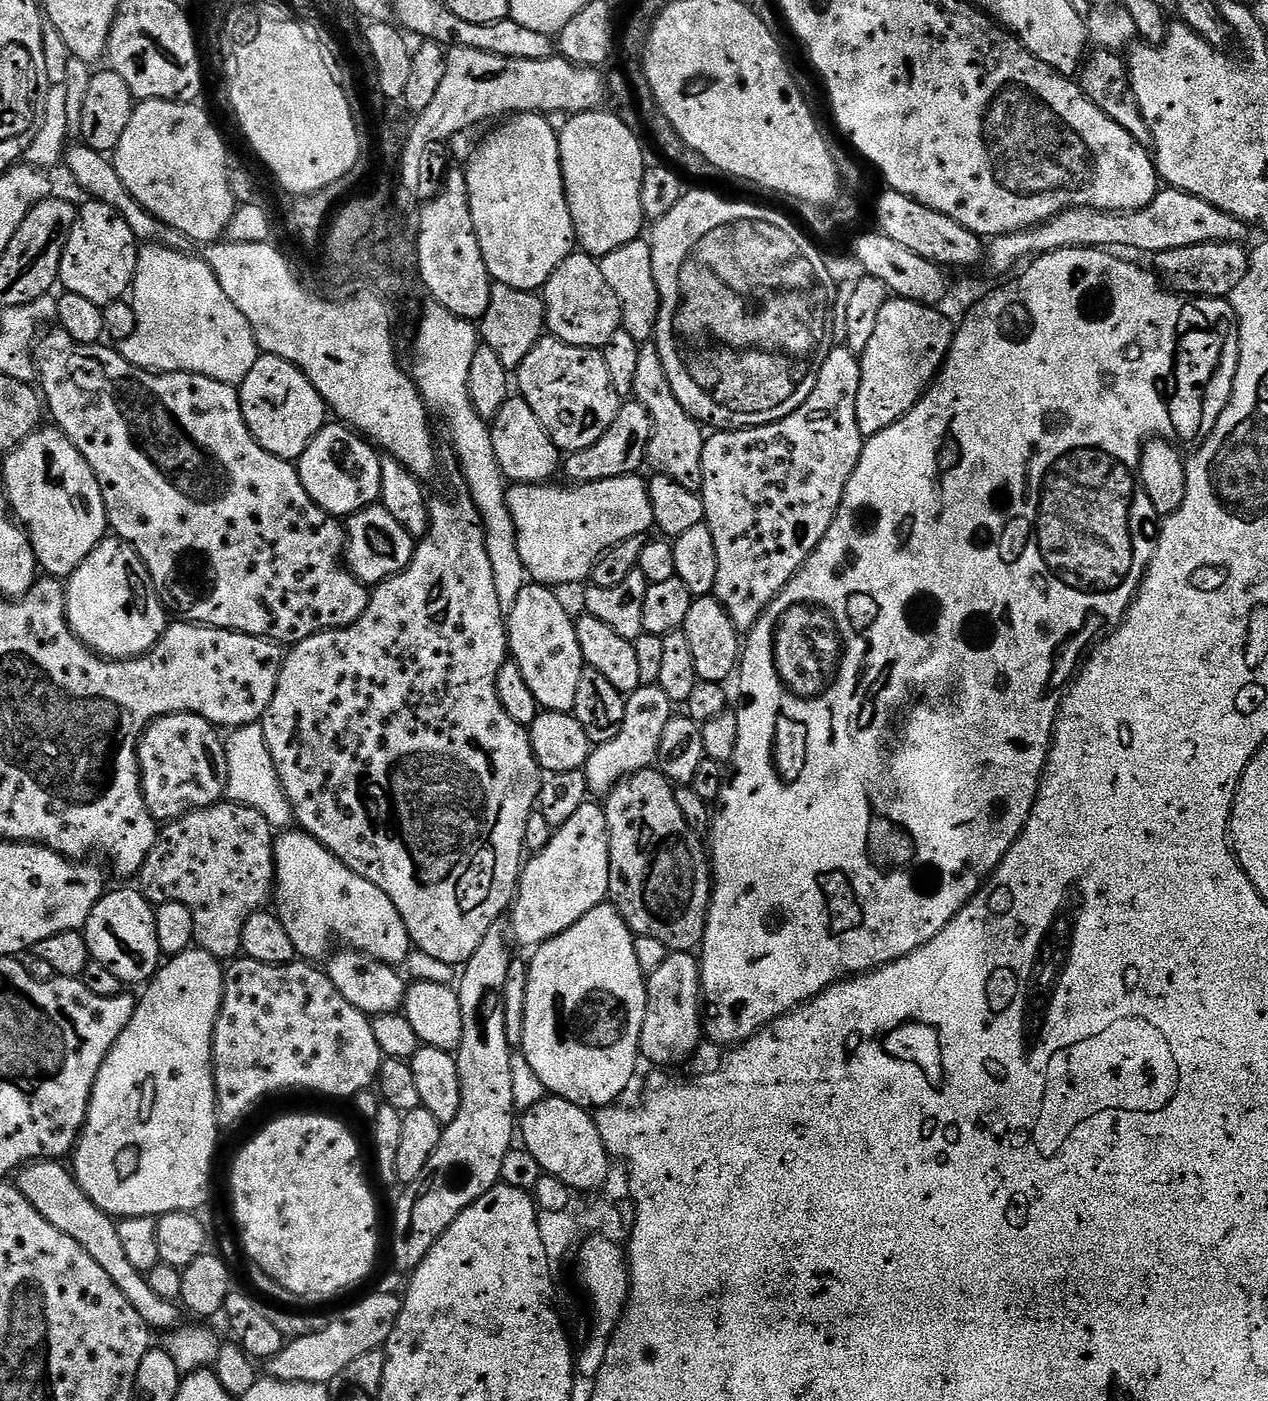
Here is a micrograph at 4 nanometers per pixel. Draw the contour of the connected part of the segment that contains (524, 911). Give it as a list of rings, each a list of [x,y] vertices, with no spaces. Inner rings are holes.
[[[586,802],[568,821],[555,829],[541,852],[523,865],[516,898],[512,902],[510,936],[529,950],[570,930],[590,910],[609,899],[610,842],[603,807]]]

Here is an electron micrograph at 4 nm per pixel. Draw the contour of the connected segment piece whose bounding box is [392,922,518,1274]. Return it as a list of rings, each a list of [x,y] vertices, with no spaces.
[[[497,922],[488,931],[486,938],[482,938],[478,950],[474,950],[474,954],[468,959],[467,964],[463,965],[458,976],[458,991],[460,993],[460,1005],[462,1006],[462,1042],[454,1055],[458,1066],[458,1078],[460,1079],[460,1105],[458,1106],[458,1114],[454,1114],[454,1122],[443,1125],[444,1133],[438,1142],[438,1150],[434,1150],[426,1170],[422,1170],[422,1174],[418,1174],[418,1178],[405,1187],[408,1189],[401,1194],[400,1201],[396,1204],[396,1221],[392,1224],[392,1260],[396,1263],[397,1270],[405,1272],[405,1274],[415,1272],[416,1267],[426,1258],[426,1254],[430,1254],[430,1250],[438,1242],[438,1238],[442,1238],[442,1234],[455,1222],[458,1214],[462,1214],[462,1210],[469,1208],[475,1200],[482,1198],[482,1194],[486,1194],[491,1188],[495,1188],[497,1184],[501,1183],[502,1158],[506,1158],[506,1154],[514,1146],[512,1135],[515,1137],[518,1132],[518,1109],[514,1102],[514,1074],[512,1073],[514,1049],[508,1045],[508,1039],[506,1038],[506,1014],[504,1013],[506,974],[510,974],[510,962],[514,959],[513,953],[508,953],[508,944],[510,945],[509,933],[506,931],[505,925],[503,928],[503,923]]]

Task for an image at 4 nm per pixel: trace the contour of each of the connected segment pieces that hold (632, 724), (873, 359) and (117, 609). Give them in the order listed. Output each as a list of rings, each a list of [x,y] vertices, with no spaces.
[[[646,684],[637,692],[627,693],[624,705],[626,718],[622,718],[622,730],[618,730],[610,742],[595,745],[588,763],[582,769],[589,793],[593,797],[600,796],[596,798],[607,797],[624,777],[655,765],[658,746],[662,742],[662,730],[666,730],[666,722],[670,722],[674,715],[674,706],[670,698],[662,694],[659,684]]]
[[[889,298],[886,306],[878,313],[878,327],[874,329],[874,335],[866,350],[860,355],[860,369],[862,378],[858,386],[858,430],[865,438],[886,430],[894,422],[898,422],[932,386],[932,381],[940,375],[940,369],[944,366],[944,359],[948,357],[948,351],[952,345],[954,324],[940,313],[936,306],[919,304],[913,300],[901,300]]]
[[[119,538],[101,540],[82,566],[67,577],[64,597],[72,633],[97,656],[110,660],[145,656],[170,623],[169,613],[152,585],[142,558]]]

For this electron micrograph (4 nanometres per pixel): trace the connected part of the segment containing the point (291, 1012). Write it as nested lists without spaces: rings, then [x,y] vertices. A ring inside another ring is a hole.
[[[236,958],[224,974],[224,1001],[216,1019],[212,1039],[212,1067],[216,1073],[216,1098],[221,1121],[232,1124],[240,1120],[263,1096],[283,1088],[305,1088],[324,1096],[355,1098],[377,1083],[386,1057],[374,1038],[369,1017],[358,1011],[334,986],[327,971],[308,962],[267,964]]]

